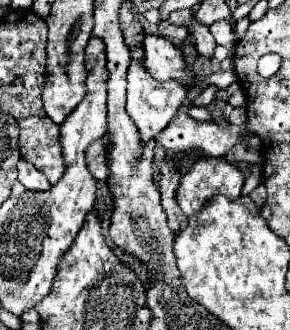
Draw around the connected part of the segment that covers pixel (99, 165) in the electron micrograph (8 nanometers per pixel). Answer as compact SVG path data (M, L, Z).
M101 139L95 141L93 145L89 145L89 149L85 151L85 161L87 161L87 167L89 167L89 171L91 171L95 181L107 181L109 167L107 167L107 159L105 159Z

